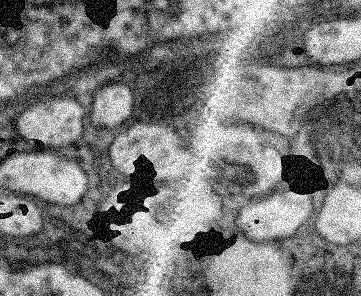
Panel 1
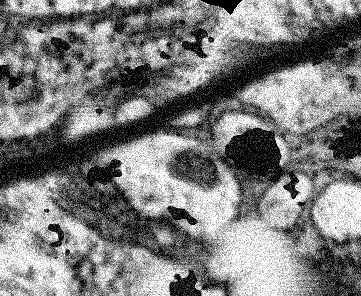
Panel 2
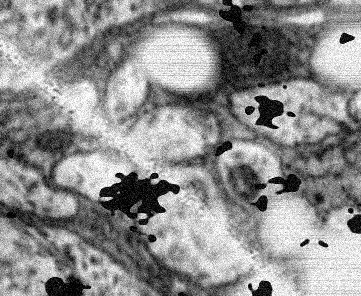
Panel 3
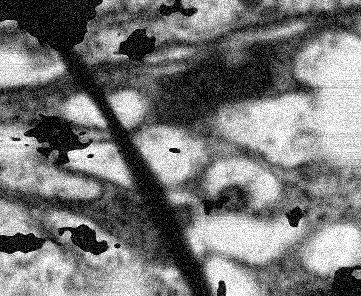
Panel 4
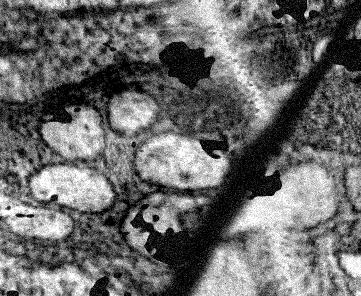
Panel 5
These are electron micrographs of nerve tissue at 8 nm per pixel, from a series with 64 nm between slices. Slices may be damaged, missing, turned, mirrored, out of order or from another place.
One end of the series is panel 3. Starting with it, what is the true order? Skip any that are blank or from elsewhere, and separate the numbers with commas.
3, 4, 2, 1, 5

